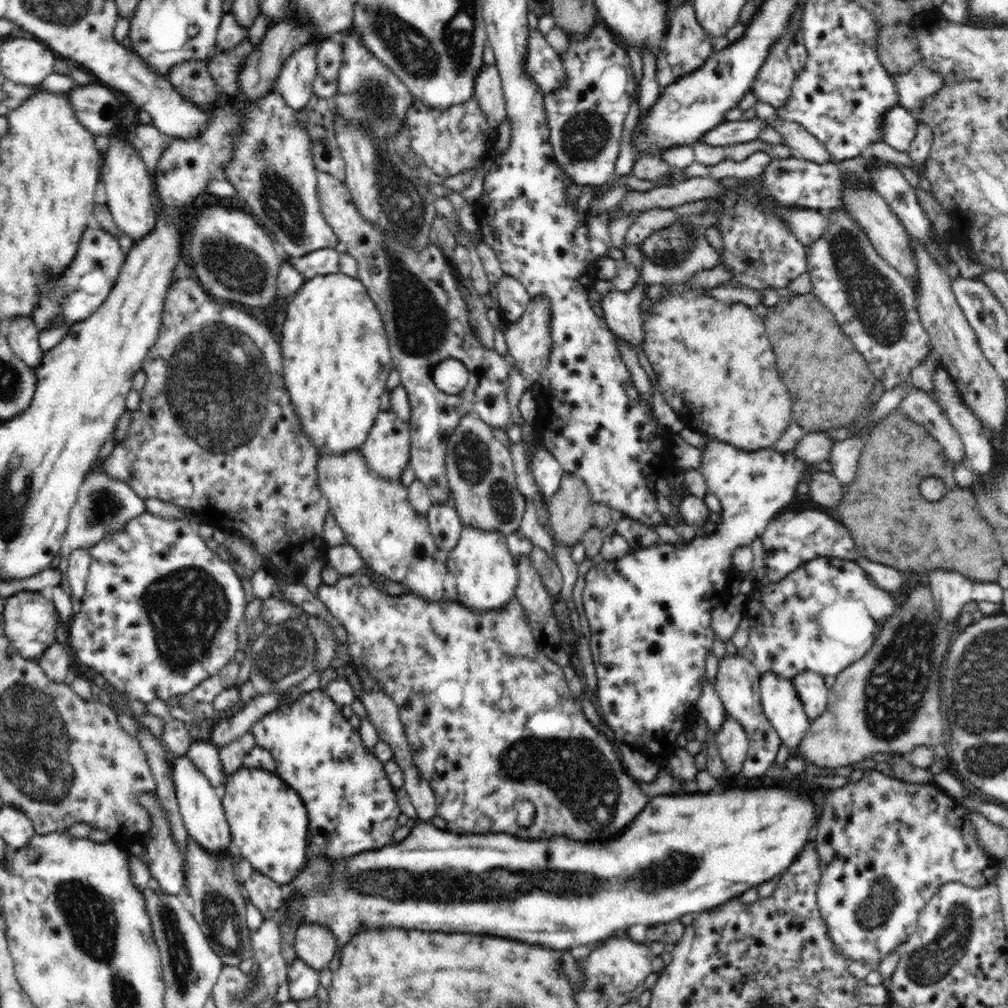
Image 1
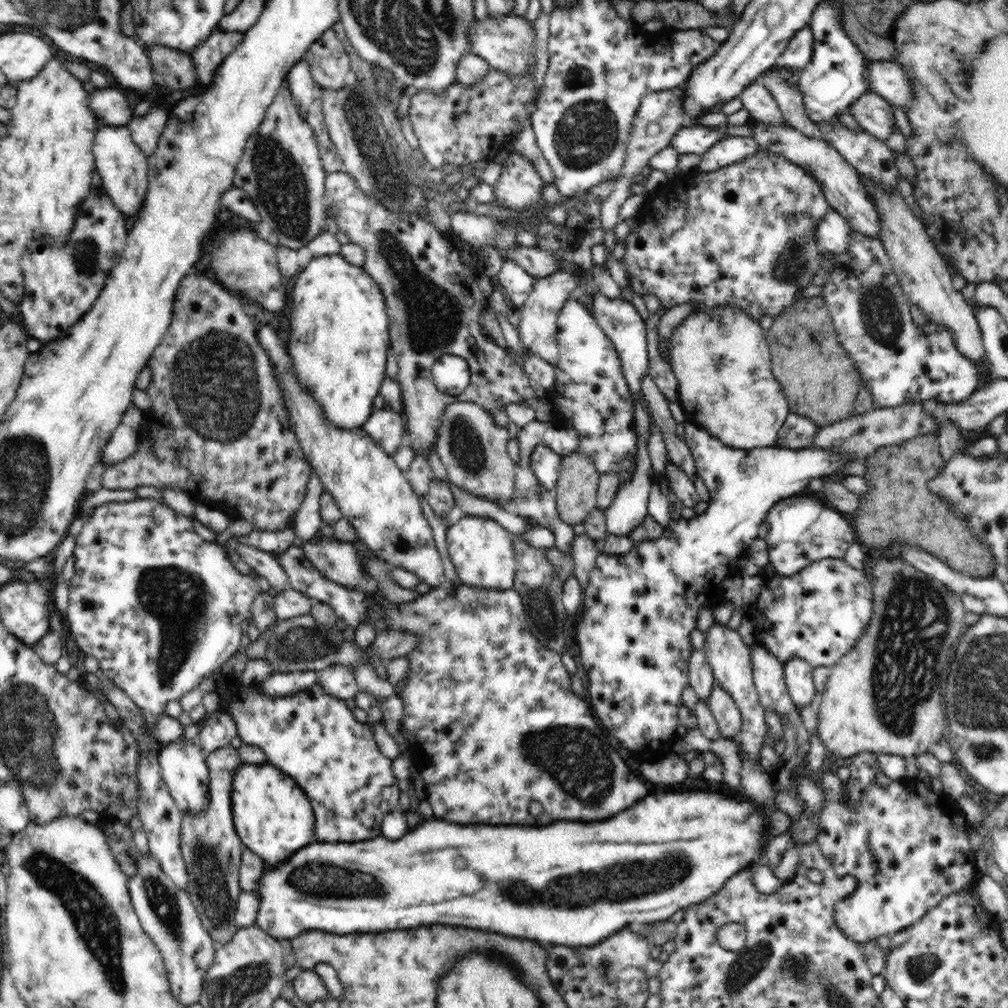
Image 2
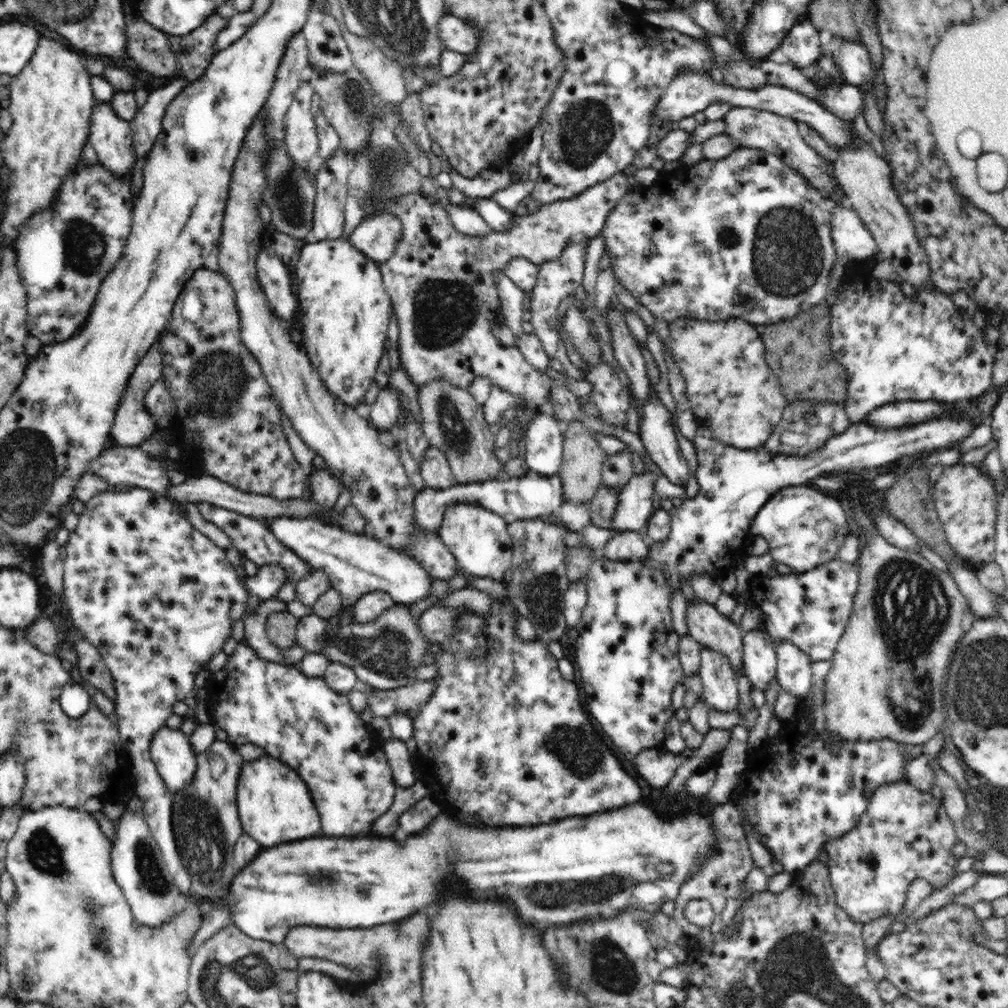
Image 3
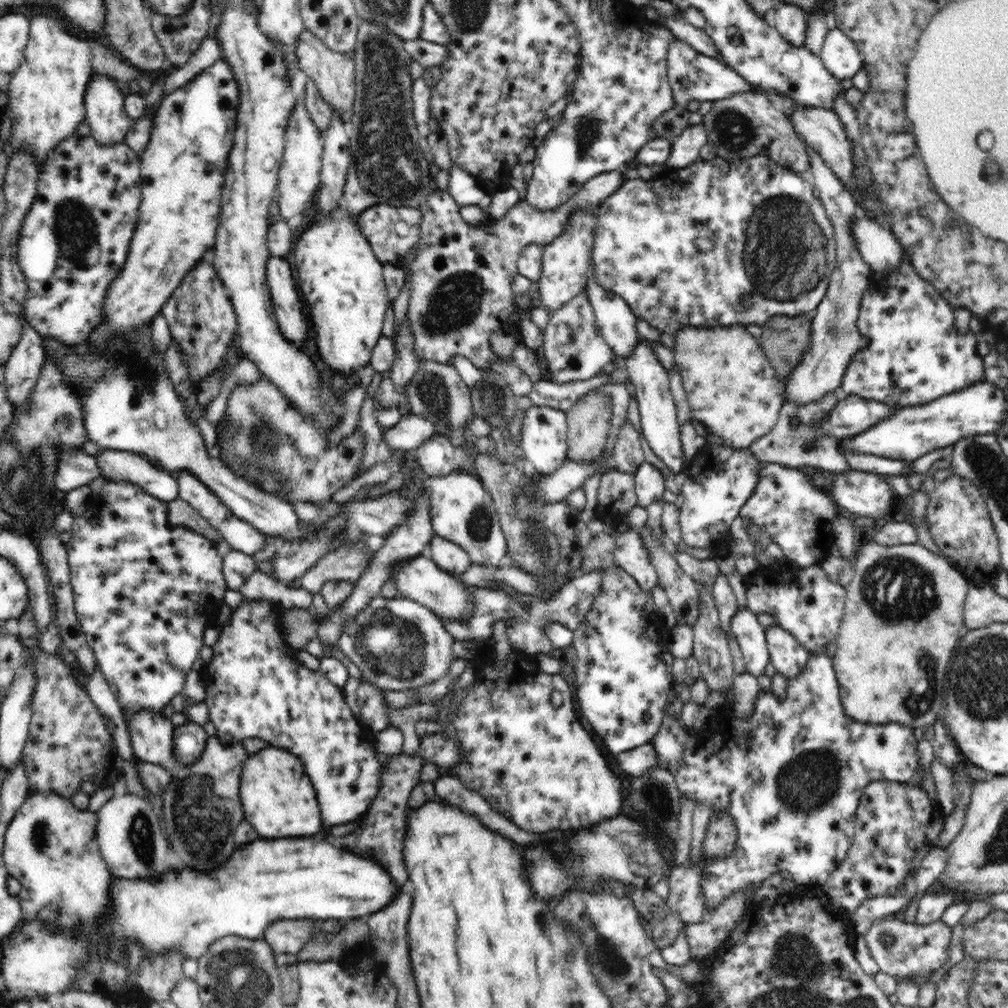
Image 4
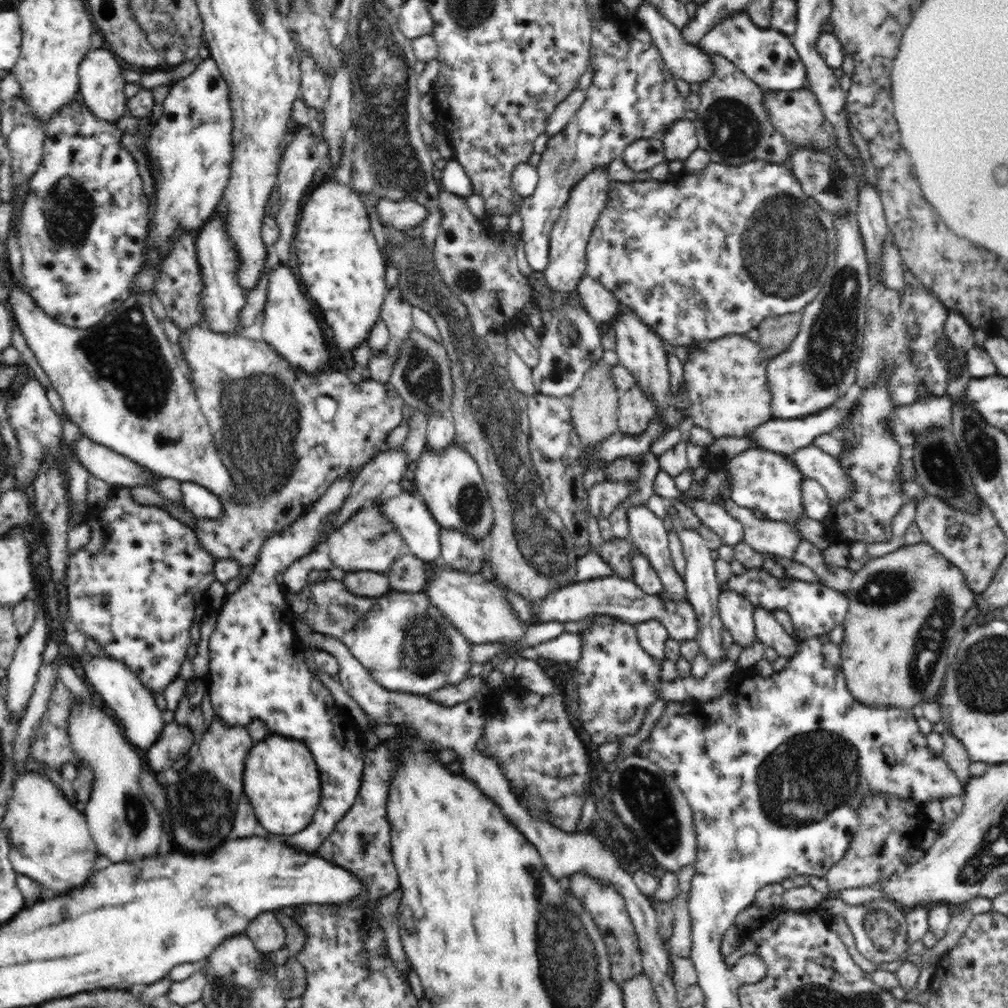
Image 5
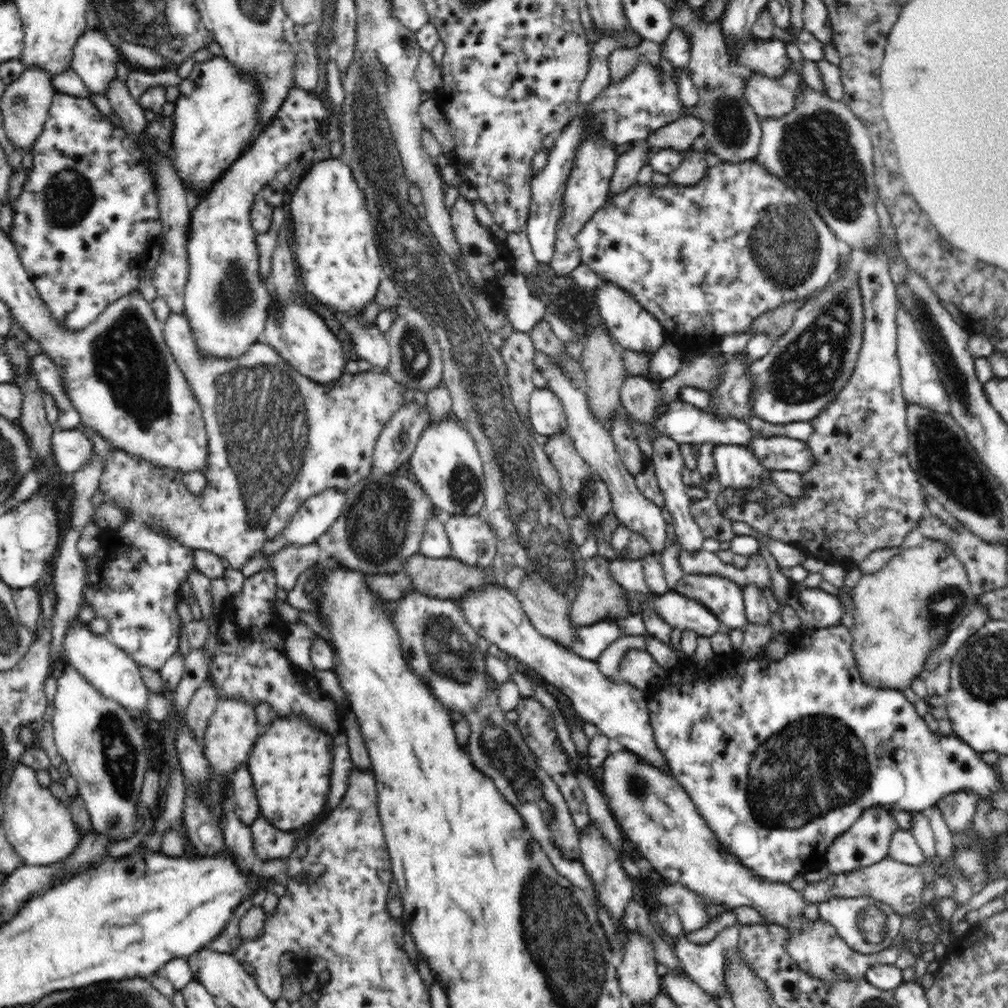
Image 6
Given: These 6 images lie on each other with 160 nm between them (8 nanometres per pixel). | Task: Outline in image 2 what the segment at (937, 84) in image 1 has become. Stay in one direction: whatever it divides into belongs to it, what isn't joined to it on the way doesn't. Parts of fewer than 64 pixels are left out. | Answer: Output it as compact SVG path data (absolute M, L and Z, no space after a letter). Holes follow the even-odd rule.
M869 60L864 77L874 93L898 108L908 108L913 102L913 87L902 65L894 61Z

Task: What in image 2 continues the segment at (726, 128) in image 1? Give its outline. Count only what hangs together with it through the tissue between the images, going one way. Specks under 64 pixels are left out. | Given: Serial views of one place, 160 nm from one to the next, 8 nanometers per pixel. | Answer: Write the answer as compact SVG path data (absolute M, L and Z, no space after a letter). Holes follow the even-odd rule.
M694 124L690 127L682 127L672 138L670 145L680 153L703 155L704 152L714 146L716 142L727 138L728 134L717 126L704 126Z

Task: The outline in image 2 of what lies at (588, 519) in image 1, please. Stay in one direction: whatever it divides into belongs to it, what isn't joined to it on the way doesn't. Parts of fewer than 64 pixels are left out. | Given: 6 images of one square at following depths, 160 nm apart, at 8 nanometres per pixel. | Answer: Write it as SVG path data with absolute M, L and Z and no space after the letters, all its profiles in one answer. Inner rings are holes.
M576 450L562 456L558 482L552 494L560 518L571 527L584 523L597 506L600 473L586 455Z

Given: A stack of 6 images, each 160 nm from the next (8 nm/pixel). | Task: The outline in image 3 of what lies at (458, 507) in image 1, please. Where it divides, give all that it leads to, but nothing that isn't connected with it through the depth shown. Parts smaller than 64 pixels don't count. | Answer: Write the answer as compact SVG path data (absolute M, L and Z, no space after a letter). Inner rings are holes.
M443 378L430 380L428 384L417 388L417 400L421 408L421 426L429 444L442 451L450 463L452 475L459 484L482 483L503 478L504 465L498 461L495 452L496 436L490 432L490 427L484 420L483 405L476 402L466 388L456 388Z

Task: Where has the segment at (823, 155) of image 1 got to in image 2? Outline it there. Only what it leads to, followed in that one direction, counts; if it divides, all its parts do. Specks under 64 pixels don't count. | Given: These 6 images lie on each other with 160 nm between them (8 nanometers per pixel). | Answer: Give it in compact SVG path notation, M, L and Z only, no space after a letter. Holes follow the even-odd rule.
M756 81L739 96L742 99L743 108L748 110L751 120L764 124L787 124L780 107L768 93L768 89L764 89Z

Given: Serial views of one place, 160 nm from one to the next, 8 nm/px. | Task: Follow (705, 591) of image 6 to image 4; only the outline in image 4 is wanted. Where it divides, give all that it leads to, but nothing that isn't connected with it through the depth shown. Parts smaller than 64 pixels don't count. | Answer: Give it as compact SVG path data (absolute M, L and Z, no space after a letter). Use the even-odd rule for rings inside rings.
M737 608L736 614L732 616L730 630L736 637L741 648L745 670L758 677L764 674L770 655L766 644L766 633L764 627L758 623L757 613L747 608Z

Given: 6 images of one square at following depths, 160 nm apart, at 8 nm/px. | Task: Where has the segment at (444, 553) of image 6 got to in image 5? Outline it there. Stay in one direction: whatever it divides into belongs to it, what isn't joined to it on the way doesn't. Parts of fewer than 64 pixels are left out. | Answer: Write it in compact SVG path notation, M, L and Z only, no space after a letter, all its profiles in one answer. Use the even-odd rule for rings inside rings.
M408 492L379 501L382 502L381 514L405 540L407 551L426 563L440 562L440 537L443 529L434 520L426 504Z

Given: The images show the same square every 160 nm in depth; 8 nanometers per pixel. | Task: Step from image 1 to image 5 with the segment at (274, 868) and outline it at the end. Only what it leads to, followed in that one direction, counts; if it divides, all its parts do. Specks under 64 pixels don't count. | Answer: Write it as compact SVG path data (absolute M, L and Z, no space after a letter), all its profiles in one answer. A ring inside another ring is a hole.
M279 734L270 735L266 740L256 742L245 760L243 792L254 808L258 822L268 832L282 837L302 832L312 822L312 816L321 799L320 773L308 747L301 740L292 740Z

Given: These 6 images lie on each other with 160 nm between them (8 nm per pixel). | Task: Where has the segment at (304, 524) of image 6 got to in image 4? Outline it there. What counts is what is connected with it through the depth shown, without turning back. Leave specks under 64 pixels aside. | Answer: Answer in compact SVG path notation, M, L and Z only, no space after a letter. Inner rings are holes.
M405 411L396 426L383 430L382 442L388 445L390 452L417 452L426 440L436 435L436 429L438 427L428 423L425 418ZM247 599L244 600L244 604L240 604L236 610L232 611L231 621L227 625L222 626L219 641L212 647L213 659L206 664L206 669L211 675L211 681L204 701L209 709L209 720L217 728L216 736L224 743L236 744L236 742L241 743L246 738L258 738L267 742L269 746L275 746L276 748L291 752L301 760L306 774L316 791L320 816L322 816L322 830L320 832L322 832L322 836L328 836L330 838L330 828L338 826L338 824L346 824L354 820L358 821L362 817L362 814L368 812L368 808L370 808L372 800L378 796L378 790L380 790L380 784L382 784L382 771L380 771L382 770L382 766L376 758L374 748L362 740L362 726L358 726L358 719L351 712L341 687L336 686L332 681L328 680L322 671L313 671L306 668L303 664L286 656L285 652L283 652L286 644L283 642L279 631L279 618L282 616L282 610L282 607L278 603L270 600Z

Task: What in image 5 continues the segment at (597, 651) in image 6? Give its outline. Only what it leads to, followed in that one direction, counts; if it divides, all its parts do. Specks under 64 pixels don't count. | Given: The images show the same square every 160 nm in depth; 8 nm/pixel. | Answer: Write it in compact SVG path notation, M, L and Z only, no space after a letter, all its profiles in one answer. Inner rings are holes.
M563 632L558 637L541 642L532 647L526 648L509 648L509 650L517 650L527 659L548 658L555 662L576 663L580 658L582 648L581 633Z

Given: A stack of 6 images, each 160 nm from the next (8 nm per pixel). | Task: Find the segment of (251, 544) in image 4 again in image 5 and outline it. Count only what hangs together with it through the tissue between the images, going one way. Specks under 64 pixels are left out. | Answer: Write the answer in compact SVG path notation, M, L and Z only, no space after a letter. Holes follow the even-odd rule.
M181 481L181 494L183 506L192 511L196 517L220 518L223 505L220 498L208 491L205 487L193 482Z

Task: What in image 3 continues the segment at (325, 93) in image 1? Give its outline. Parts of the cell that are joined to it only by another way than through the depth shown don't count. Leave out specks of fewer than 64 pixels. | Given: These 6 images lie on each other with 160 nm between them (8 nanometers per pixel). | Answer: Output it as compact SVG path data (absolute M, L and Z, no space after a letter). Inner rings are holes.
M313 5L302 33L309 48L310 66L315 70L346 72L353 66L351 51L340 24L330 12L323 12Z

